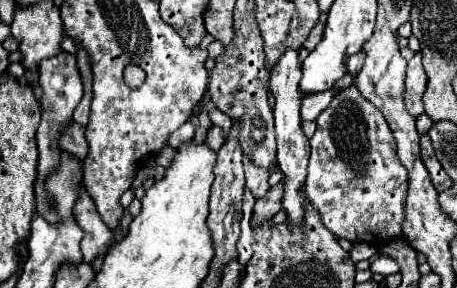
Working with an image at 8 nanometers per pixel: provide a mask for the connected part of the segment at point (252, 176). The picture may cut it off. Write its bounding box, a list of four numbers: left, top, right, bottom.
[242,156,270,198]

